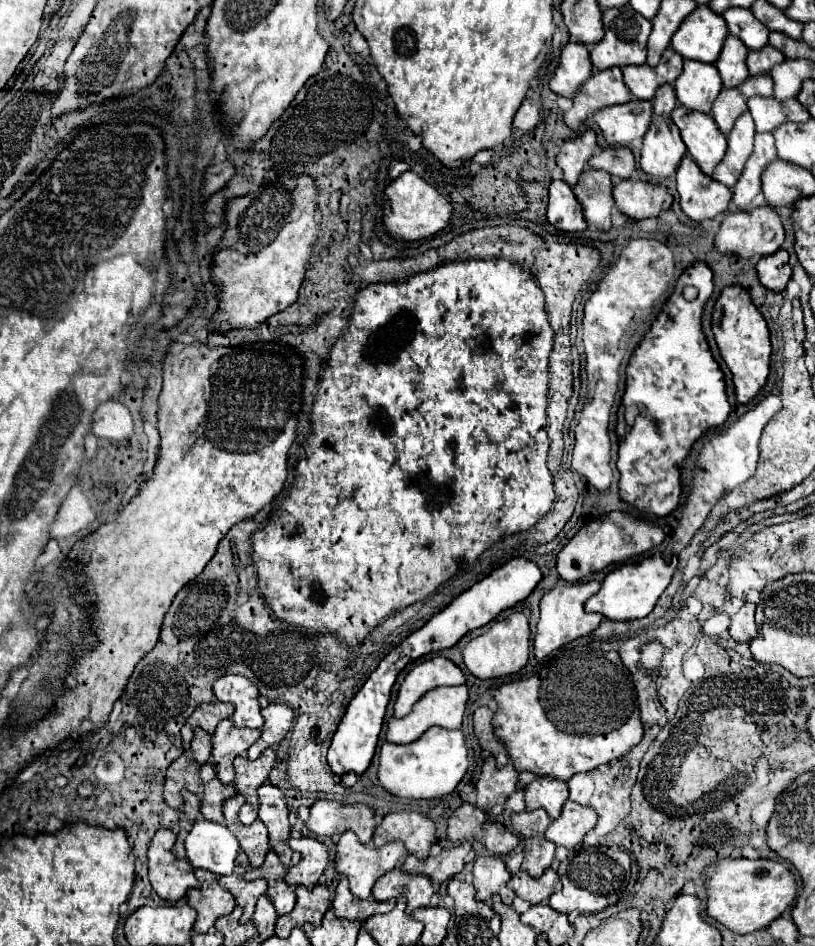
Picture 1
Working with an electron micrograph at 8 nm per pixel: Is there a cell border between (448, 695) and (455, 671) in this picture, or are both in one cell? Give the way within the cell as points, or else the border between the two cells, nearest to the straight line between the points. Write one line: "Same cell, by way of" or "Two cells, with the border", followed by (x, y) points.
Two cells, with the border (394, 717), (404, 718), (407, 716), (414, 708), (415, 702), (426, 695), (427, 692), (433, 690), (433, 688), (443, 687), (444, 685), (465, 685)

